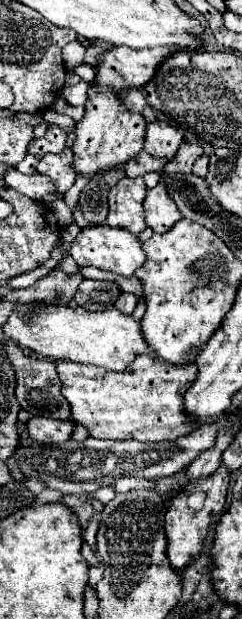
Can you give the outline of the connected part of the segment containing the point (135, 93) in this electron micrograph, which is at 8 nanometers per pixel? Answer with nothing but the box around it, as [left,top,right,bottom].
[119,90,147,114]

